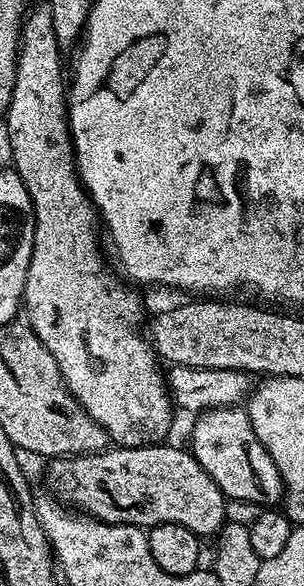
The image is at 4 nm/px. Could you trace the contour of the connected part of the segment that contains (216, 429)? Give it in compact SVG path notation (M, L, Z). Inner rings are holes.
M238 407L209 408L194 417L189 451L195 461L217 482L228 501L244 500L247 504L275 506L284 495L283 479L265 446L257 438L246 411Z

